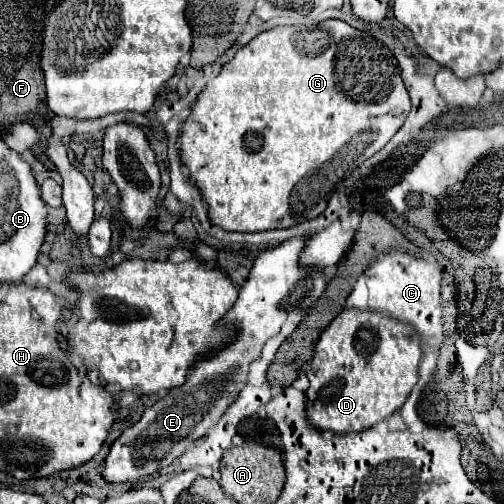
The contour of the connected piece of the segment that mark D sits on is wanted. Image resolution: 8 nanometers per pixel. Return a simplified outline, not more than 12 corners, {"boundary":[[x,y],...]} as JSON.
{"boundary":[[358,308],[320,334],[306,414],[360,432],[402,408],[412,326]]}

